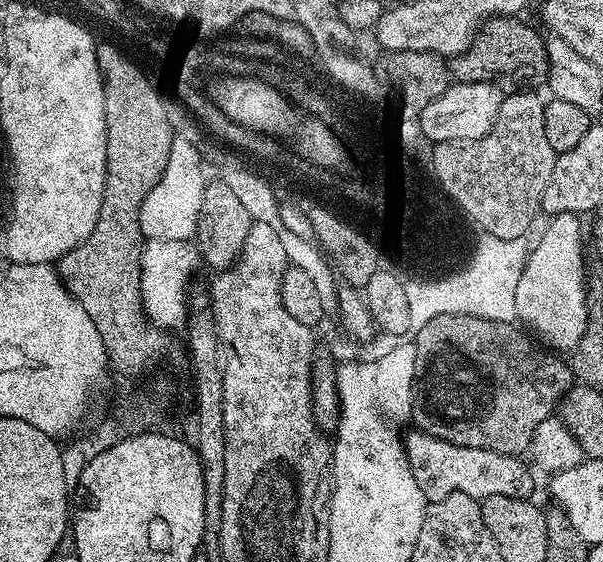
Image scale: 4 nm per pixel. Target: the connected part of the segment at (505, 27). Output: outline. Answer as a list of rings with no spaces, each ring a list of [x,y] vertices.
[[[493,16],[492,19],[487,20],[478,30],[478,35],[474,37],[473,42],[468,46],[468,50],[464,50],[459,56],[453,57],[449,61],[450,75],[459,84],[496,84],[503,93],[509,94],[515,90],[521,89],[525,86],[527,89],[534,90],[539,86],[537,84],[545,85],[550,75],[550,59],[548,58],[548,50],[546,49],[546,40],[541,37],[534,29],[529,28],[528,25],[522,21],[518,16]]]

